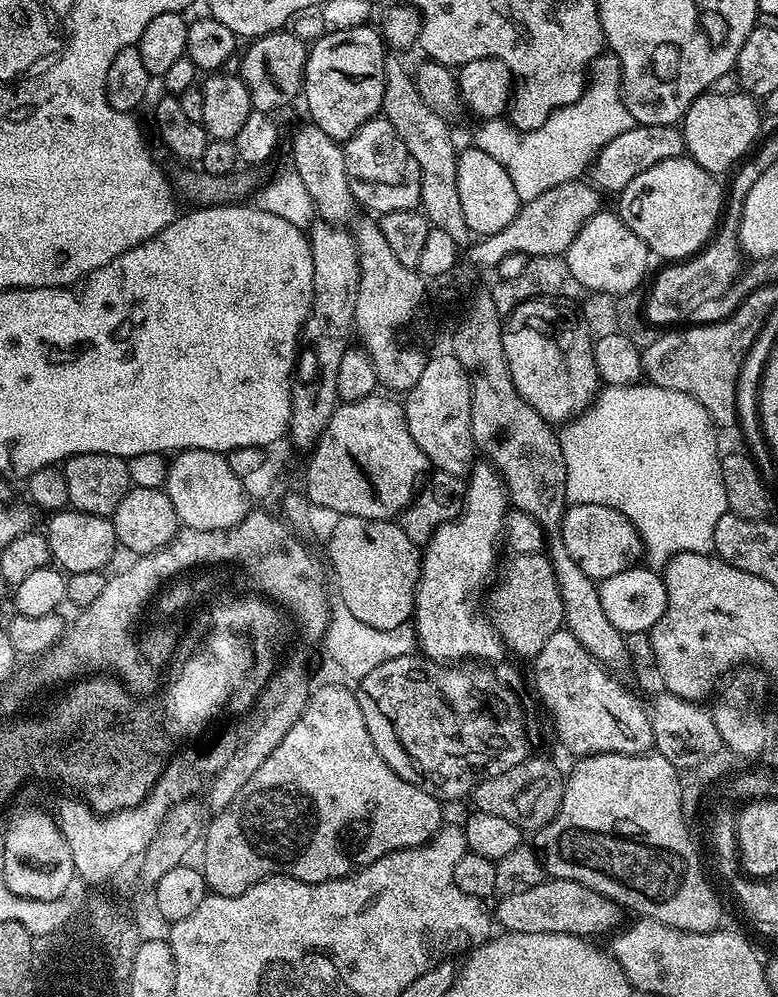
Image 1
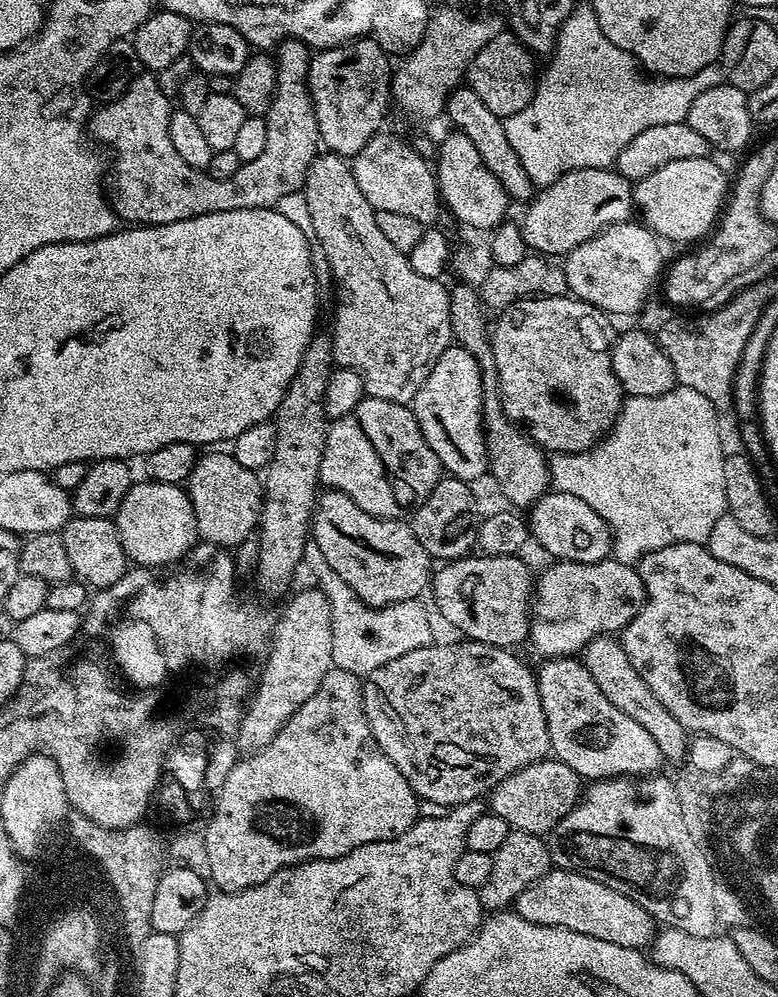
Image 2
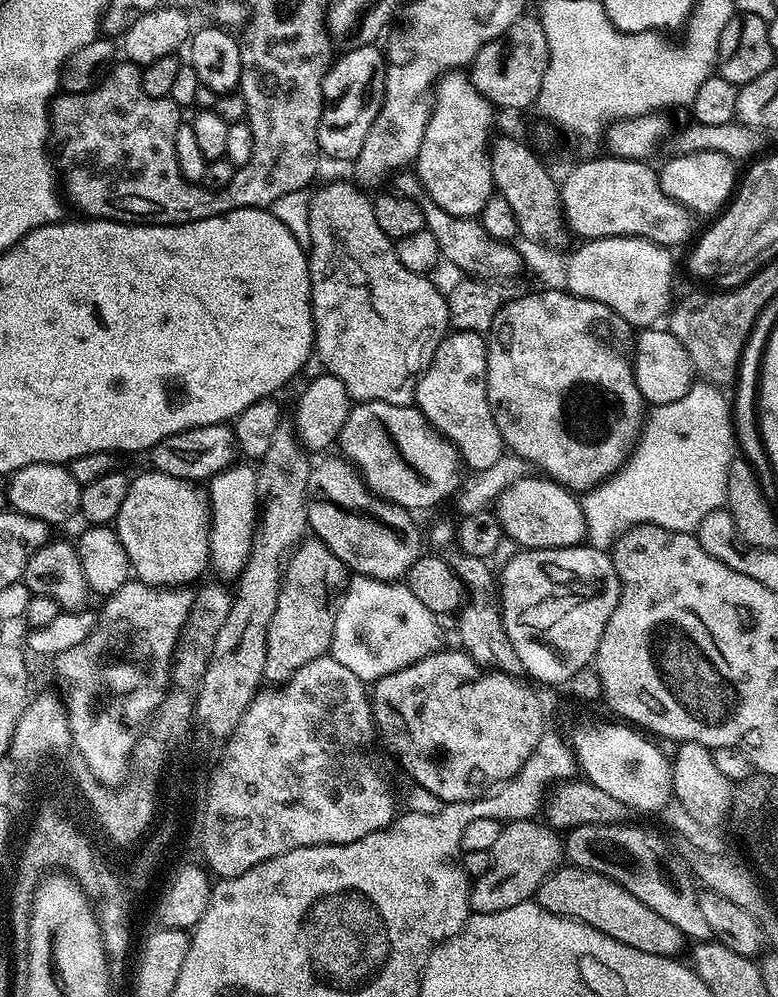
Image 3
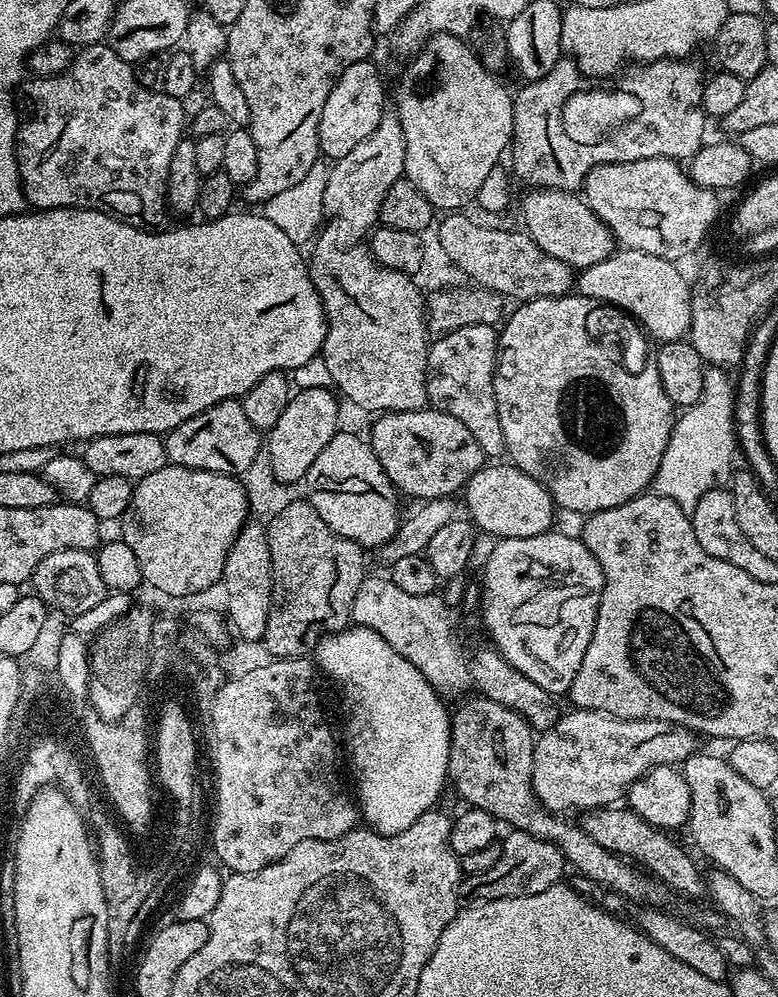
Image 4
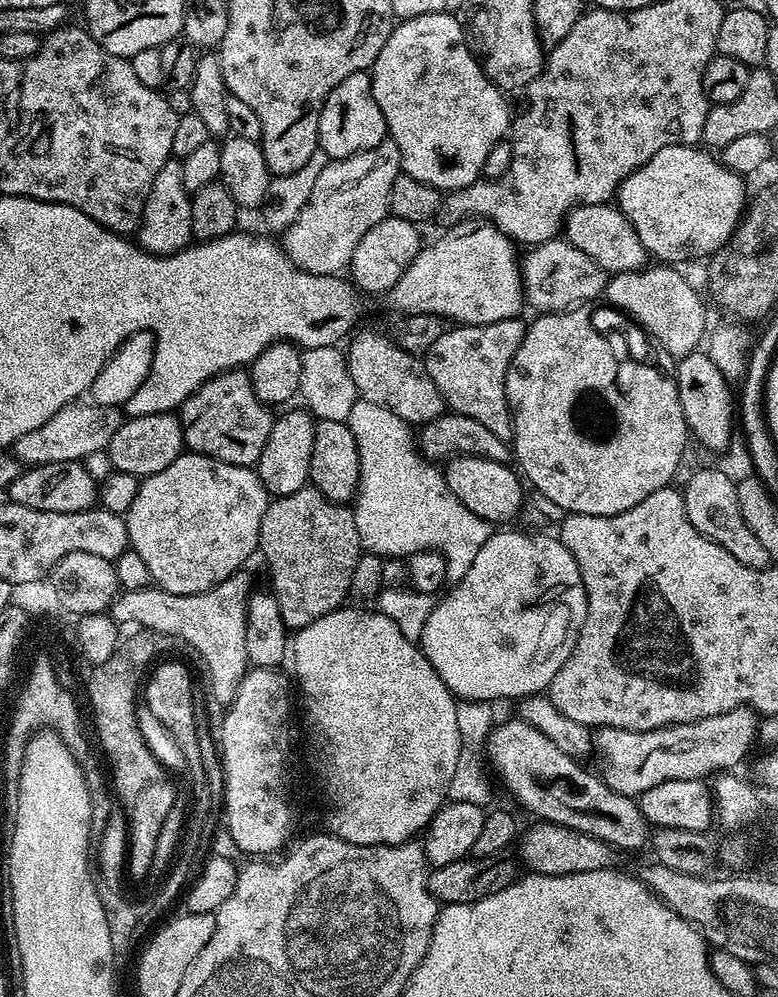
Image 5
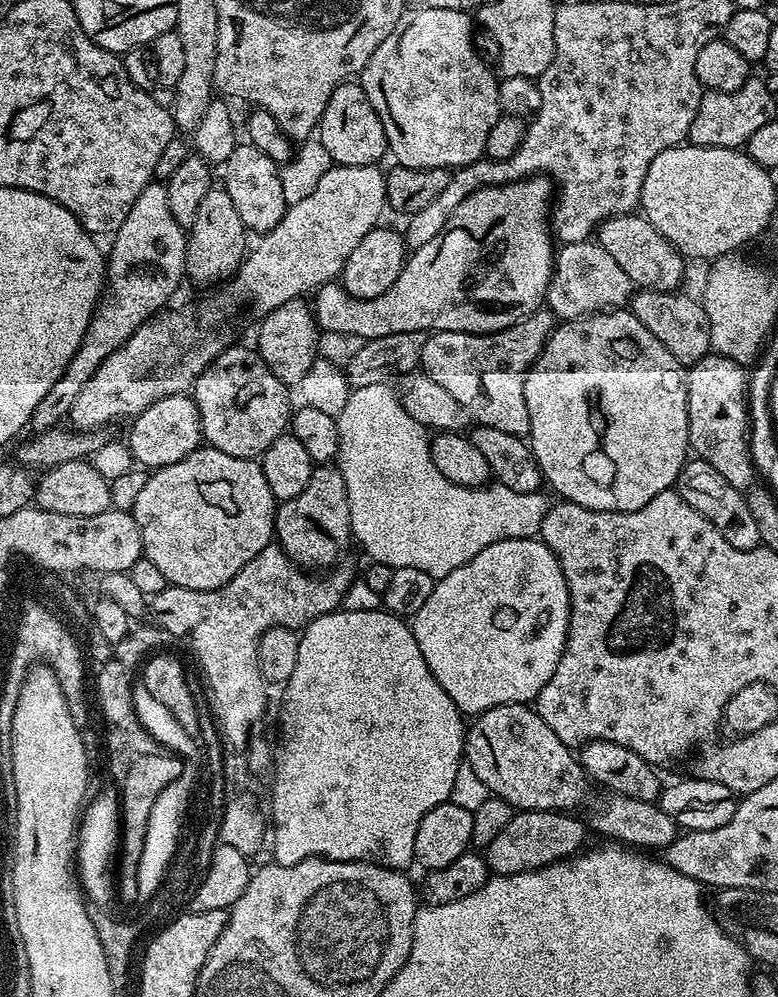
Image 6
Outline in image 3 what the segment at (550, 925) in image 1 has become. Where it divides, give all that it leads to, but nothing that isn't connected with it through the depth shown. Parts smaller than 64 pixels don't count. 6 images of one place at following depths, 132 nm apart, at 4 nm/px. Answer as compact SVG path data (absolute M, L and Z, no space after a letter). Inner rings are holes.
M562 866L555 870L539 888L536 902L550 913L580 920L608 937L646 954L673 959L679 957L680 952L688 946L688 939L678 926L667 921L662 914L655 913L644 902L639 902L638 898L612 879L585 868Z

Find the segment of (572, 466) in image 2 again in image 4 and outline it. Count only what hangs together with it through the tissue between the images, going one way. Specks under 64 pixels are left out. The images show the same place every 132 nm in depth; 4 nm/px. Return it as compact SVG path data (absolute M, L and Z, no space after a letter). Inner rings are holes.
M705 367L700 400L675 417L670 442L656 471L655 491L685 510L691 510L702 494L723 485L733 471L732 455L738 452L736 388L733 377L728 376L725 369Z

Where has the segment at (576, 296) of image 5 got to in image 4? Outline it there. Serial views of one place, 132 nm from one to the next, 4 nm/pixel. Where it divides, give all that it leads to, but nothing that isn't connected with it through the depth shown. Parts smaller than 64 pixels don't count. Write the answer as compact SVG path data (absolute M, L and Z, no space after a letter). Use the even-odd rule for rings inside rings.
M464 214L445 215L448 217L440 224L440 248L459 273L472 279L469 281L473 285L488 288L509 301L517 299L520 302L543 296L567 296L573 291L574 269L544 253L526 231L487 228L484 224L475 224L468 216L460 215Z

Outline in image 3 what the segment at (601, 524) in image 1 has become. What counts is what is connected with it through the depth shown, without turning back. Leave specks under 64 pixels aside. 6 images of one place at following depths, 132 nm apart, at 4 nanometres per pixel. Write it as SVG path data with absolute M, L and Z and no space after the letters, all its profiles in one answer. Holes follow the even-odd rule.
M536 474L508 486L495 499L494 513L503 528L503 535L520 544L516 546L521 549L570 548L579 545L586 536L581 501L564 485Z

